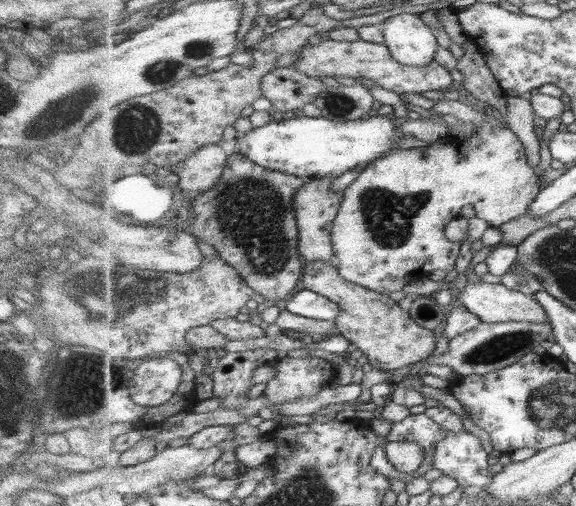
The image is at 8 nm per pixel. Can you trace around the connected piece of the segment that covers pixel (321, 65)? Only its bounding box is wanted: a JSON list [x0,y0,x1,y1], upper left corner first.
[293,39,457,94]

